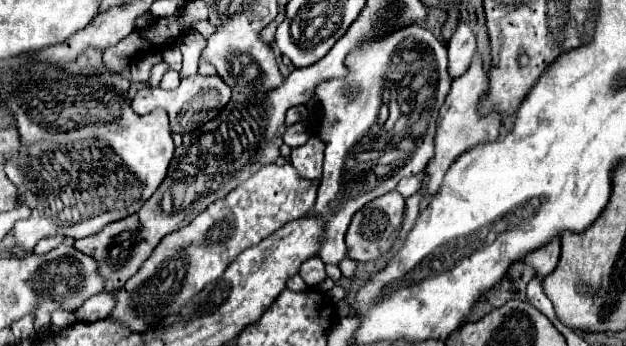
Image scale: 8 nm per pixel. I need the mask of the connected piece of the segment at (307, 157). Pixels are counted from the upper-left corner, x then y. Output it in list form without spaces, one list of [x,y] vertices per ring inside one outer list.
[[[313,133],[305,145],[291,149],[291,165],[305,179],[321,179],[323,149],[325,143],[317,133]]]

